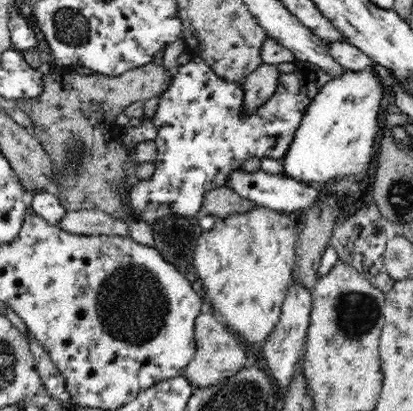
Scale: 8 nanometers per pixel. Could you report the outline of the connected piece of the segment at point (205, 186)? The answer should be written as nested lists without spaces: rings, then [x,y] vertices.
[[[193,55],[186,65],[180,65],[170,85],[157,97],[158,107],[152,117],[157,131],[154,140],[158,149],[153,161],[155,171],[149,179],[138,180],[128,193],[134,217],[145,220],[150,226],[165,215],[199,217],[204,193],[223,185],[224,177],[233,168],[241,168],[241,164],[251,158],[285,157],[314,95],[319,90],[312,74],[296,70],[281,74],[275,93],[267,103],[263,103],[252,112],[247,112],[238,87],[230,80],[221,79],[199,55]]]

